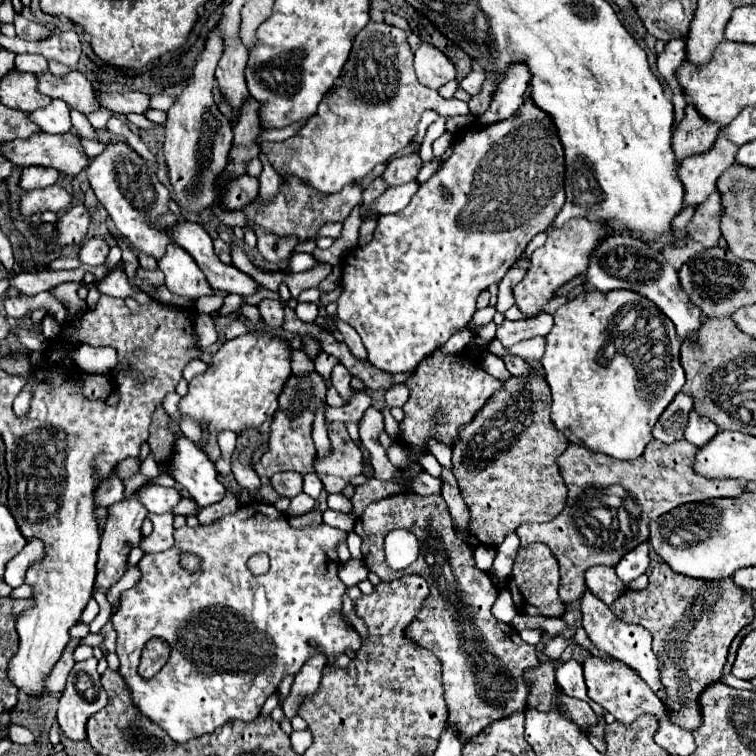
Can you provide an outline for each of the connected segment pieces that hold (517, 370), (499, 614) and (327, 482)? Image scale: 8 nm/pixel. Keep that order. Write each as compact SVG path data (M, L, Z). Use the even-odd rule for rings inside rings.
M503 354L501 358L503 358L507 370L511 372L511 376L523 376L523 374L529 374L527 368L525 368L527 364L525 364L519 356L515 356L515 354Z
M503 588L497 598L499 598L499 600L493 604L493 616L495 616L497 620L509 624L509 622L517 616L517 610L515 610L515 606L513 606L513 600L511 600L509 590Z
M343 422L329 424L329 440L331 454L323 458L315 458L315 474L319 476L323 490L329 494L341 492L353 476L359 476L361 466L361 450L349 438Z

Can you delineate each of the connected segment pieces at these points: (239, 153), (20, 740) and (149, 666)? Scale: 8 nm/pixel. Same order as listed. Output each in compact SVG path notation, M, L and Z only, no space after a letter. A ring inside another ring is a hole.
M249 98L249 102L245 102L243 110L241 110L241 118L239 122L233 126L233 148L231 148L231 164L227 166L227 174L233 176L235 174L245 174L245 162L255 158L259 154L259 146L255 144L255 138L259 136L259 116L257 116L257 110L259 110L259 102L255 98Z
M13 724L13 726L9 728L9 736L11 736L11 740L13 740L15 744L31 744L31 742L35 742L35 736L33 736L27 728L17 726L17 724Z
M151 640L143 650L141 664L139 664L139 674L143 678L155 676L163 668L163 664L167 662L167 656L169 656L169 646L161 640Z

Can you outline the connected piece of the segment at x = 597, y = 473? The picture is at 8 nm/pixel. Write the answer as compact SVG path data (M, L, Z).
M651 440L645 452L635 460L615 460L605 454L593 454L581 444L569 444L559 456L559 470L567 484L565 510L545 524L521 524L517 536L521 546L543 542L551 548L561 568L559 596L563 602L575 602L585 592L583 574L589 566L615 566L625 552L643 544L649 536L649 520L685 504L713 498L737 498L745 492L739 480L707 480L693 472L697 448L687 440L663 444Z

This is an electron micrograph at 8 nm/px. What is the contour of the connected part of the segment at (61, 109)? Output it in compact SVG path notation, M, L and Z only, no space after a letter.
M53 100L49 106L31 112L29 120L33 120L45 134L65 134L71 128L69 106L63 100Z

